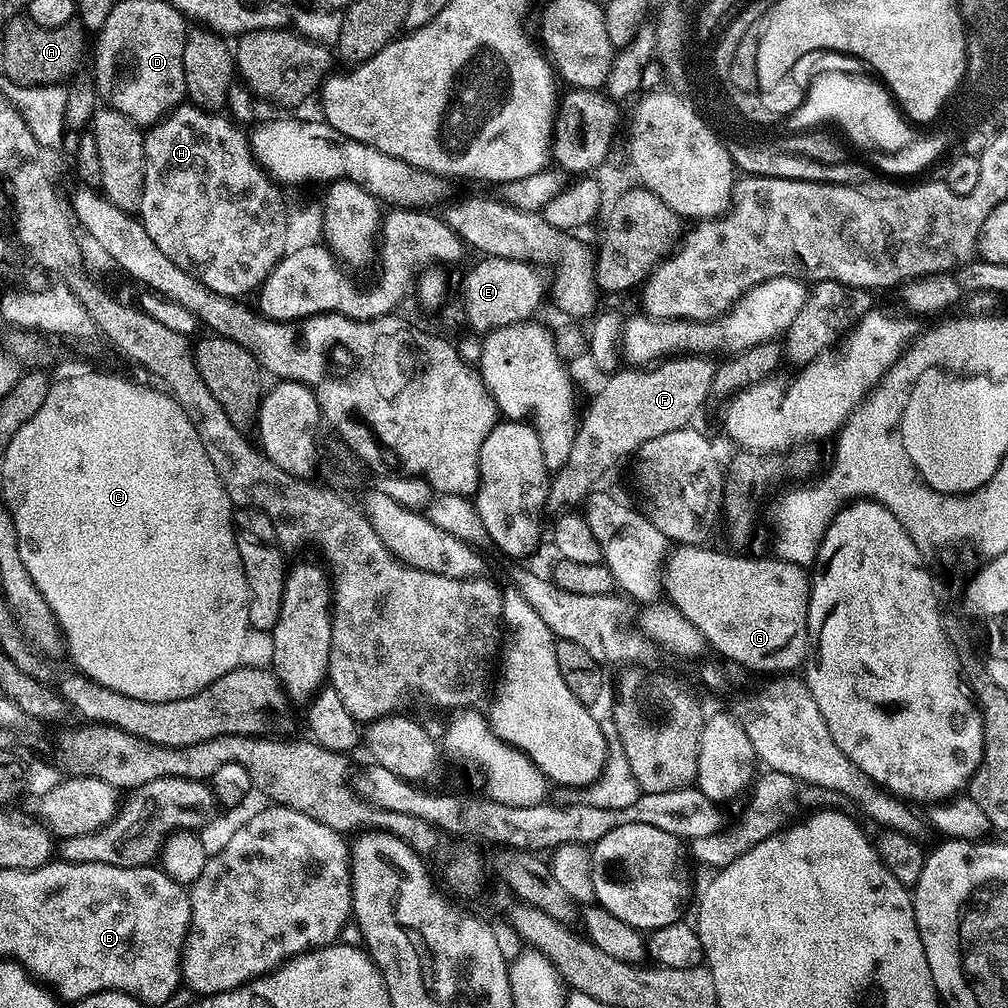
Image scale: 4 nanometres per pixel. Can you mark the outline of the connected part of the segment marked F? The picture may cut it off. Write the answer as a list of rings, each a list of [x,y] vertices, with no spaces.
[[[685,354],[643,370],[628,371],[632,372],[611,373],[589,402],[588,409],[585,412],[583,409],[576,426],[574,446],[570,446],[568,464],[555,469],[551,477],[549,509],[568,510],[576,503],[579,505],[619,460],[627,461],[642,445],[650,442],[650,438],[662,438],[662,434],[670,434],[670,430],[689,427],[704,399],[709,399],[716,364],[702,356]]]

